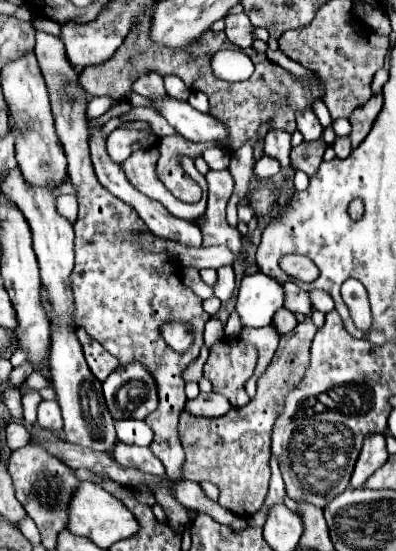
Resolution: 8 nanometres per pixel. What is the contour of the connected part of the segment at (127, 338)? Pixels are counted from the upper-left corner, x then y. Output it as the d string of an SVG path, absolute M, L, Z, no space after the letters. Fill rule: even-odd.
M37 33L35 55L41 67L41 73L47 81L51 111L55 119L57 137L65 149L65 157L69 163L69 179L79 191L79 215L73 223L75 229L75 269L71 273L71 291L75 299L73 323L75 327L83 327L95 341L99 341L111 355L119 359L121 365L139 361L151 369L157 389L159 389L159 407L147 415L145 423L153 429L155 439L151 443L151 451L165 465L167 475L173 481L179 481L181 463L185 453L181 449L181 441L177 437L177 419L187 401L185 397L185 381L181 379L181 371L199 355L203 347L203 327L209 321L209 315L201 307L201 299L195 297L181 283L181 265L167 255L159 253L141 253L133 243L123 241L123 231L147 231L141 217L131 209L131 205L119 201L107 189L103 189L95 177L91 151L89 151L89 127L85 117L87 99L85 93L69 99L63 93L67 83L79 85L79 75L71 67L65 55L65 45L59 37L49 33ZM165 321L183 321L189 323L195 331L195 343L185 353L175 353L165 345L159 327Z

